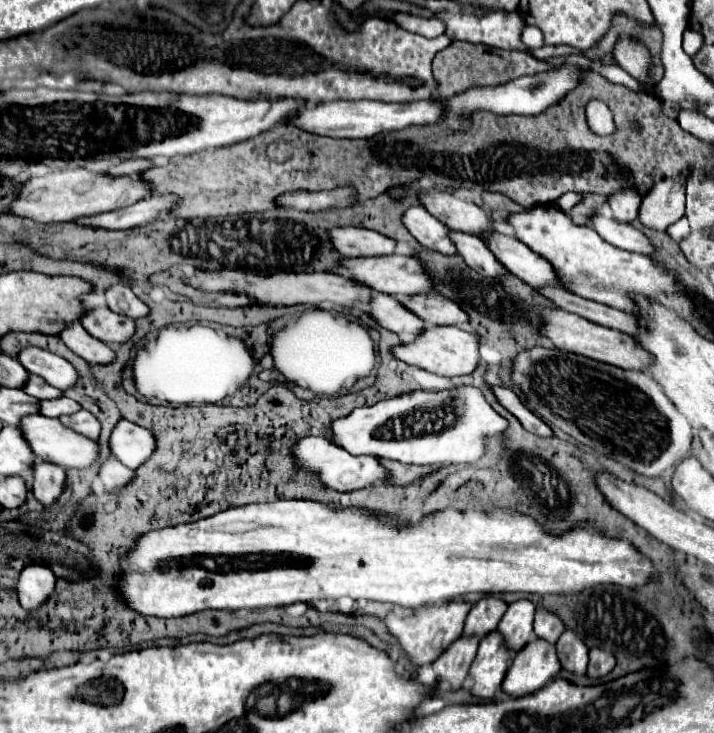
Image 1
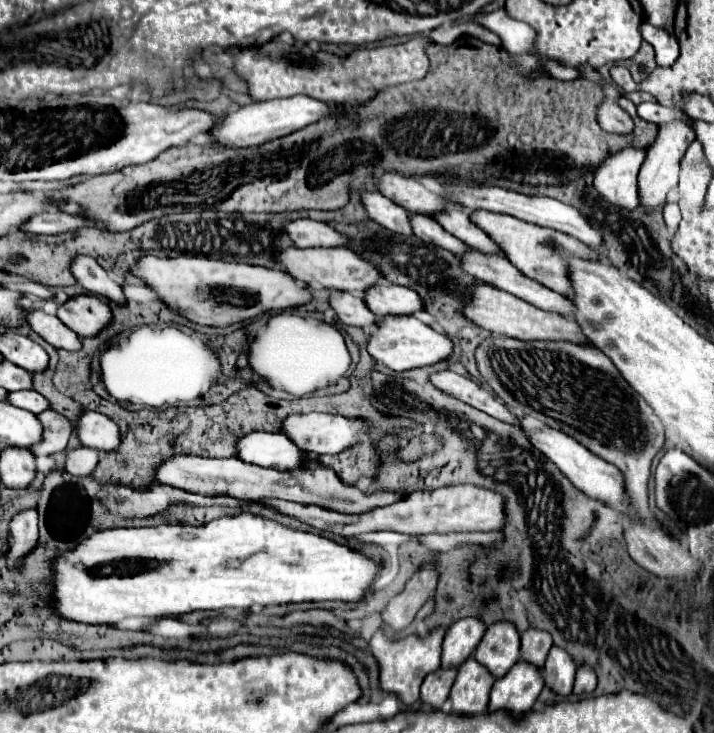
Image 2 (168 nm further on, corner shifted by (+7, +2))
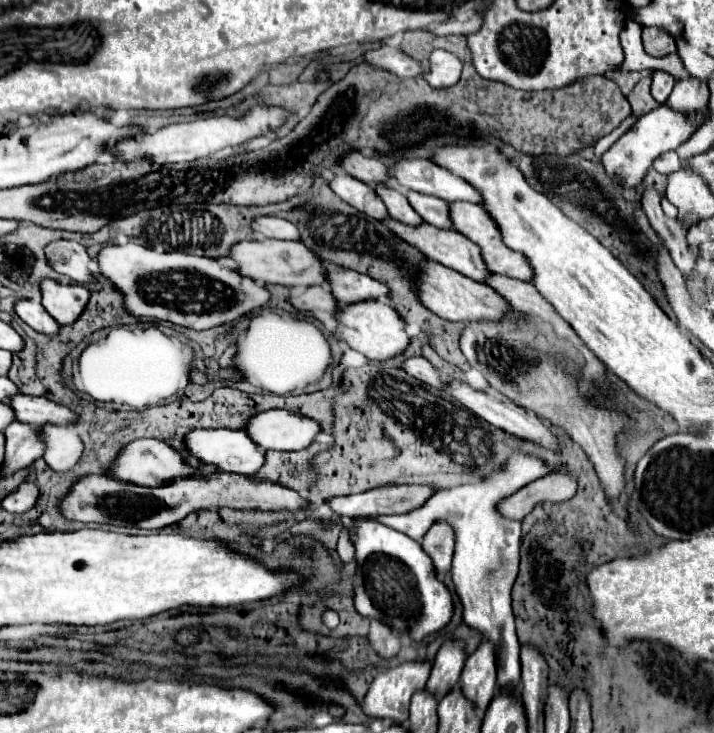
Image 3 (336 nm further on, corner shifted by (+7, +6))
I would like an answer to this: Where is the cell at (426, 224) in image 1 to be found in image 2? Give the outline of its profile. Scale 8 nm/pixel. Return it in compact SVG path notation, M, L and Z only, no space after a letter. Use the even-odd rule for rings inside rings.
M364 193L362 201L364 201L366 211L368 211L372 221L380 223L382 227L386 227L394 233L400 233L400 235L406 235L406 237L414 235L414 231L410 229L412 213L402 209L398 203L390 201L382 193Z

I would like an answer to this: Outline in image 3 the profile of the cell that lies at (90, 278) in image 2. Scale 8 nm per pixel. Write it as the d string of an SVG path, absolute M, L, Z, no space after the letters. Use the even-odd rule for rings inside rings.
M58 239L46 245L46 259L52 269L56 269L62 275L72 277L78 283L92 281L92 275L88 271L88 253L86 249L76 241Z

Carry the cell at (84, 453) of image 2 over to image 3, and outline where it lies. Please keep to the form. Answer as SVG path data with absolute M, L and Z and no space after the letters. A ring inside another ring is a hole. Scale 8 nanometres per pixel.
M40 425L36 427L44 441L42 459L54 471L68 471L82 457L82 441L74 427L66 425Z

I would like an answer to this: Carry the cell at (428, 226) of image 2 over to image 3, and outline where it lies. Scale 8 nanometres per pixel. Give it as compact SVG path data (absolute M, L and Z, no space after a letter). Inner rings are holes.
M378 183L374 187L374 191L382 199L382 203L386 205L390 217L394 217L394 219L398 219L398 221L402 221L406 225L418 225L418 223L422 223L422 219L418 219L418 213L414 213L414 209L410 207L406 195L400 193L394 185Z

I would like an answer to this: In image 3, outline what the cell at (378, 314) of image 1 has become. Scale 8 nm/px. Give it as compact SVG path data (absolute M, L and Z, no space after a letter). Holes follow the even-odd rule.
M310 285L310 287L292 287L290 289L290 305L304 313L336 313L340 303L334 301L332 293L322 285Z

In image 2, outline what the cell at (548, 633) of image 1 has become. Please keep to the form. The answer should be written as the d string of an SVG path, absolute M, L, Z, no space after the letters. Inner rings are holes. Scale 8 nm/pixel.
M526 629L522 633L522 647L520 647L520 651L522 651L522 659L524 661L542 667L550 647L552 647L550 633L546 633L542 629Z

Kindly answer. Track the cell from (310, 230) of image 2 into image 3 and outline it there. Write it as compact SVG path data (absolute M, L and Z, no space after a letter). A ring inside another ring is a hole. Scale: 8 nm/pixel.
M258 217L250 223L250 229L268 239L290 239L290 241L300 239L296 225L280 217Z

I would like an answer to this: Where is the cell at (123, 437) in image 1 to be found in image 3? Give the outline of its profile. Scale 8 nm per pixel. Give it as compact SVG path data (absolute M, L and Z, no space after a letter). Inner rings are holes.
M16 393L10 397L8 405L14 409L16 421L28 423L28 425L46 425L46 423L62 423L62 425L72 425L78 421L76 413L70 409L64 409L62 405L46 399L46 397L30 397Z

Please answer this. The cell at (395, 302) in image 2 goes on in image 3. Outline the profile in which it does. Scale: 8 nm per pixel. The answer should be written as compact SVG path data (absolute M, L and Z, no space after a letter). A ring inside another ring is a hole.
M342 267L328 269L326 281L330 285L330 291L334 293L334 299L340 301L340 305L350 305L368 299L388 299L390 293L384 283Z

